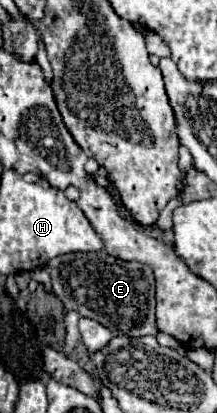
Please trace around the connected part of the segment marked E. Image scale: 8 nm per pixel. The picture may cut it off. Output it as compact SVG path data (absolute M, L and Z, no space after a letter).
M105 250L101 252L69 252L61 254L45 264L45 270L51 276L51 286L55 296L61 298L65 310L77 310L81 316L87 316L91 320L97 320L99 324L107 326L113 336L125 334L131 338L137 336L147 336L147 334L157 334L157 324L155 324L155 278L153 270L141 262L127 262L109 256Z

